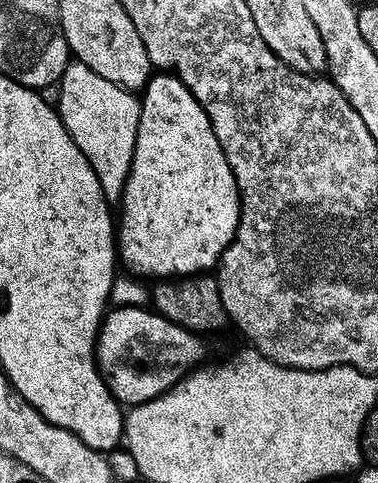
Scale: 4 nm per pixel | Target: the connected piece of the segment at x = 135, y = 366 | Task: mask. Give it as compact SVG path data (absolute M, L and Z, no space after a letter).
M113 308L105 316L96 341L96 368L105 387L124 407L145 405L173 389L205 364L204 341L199 333L170 323L151 308Z

